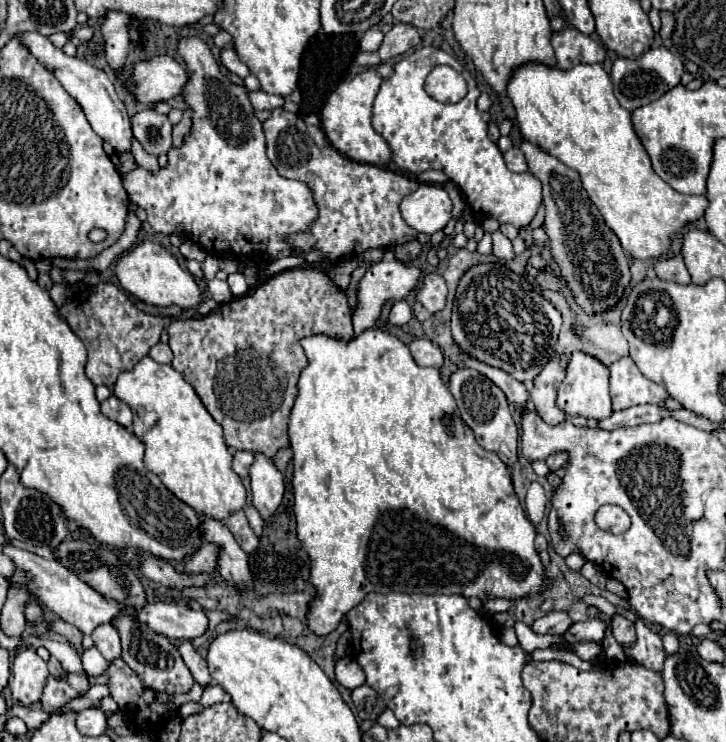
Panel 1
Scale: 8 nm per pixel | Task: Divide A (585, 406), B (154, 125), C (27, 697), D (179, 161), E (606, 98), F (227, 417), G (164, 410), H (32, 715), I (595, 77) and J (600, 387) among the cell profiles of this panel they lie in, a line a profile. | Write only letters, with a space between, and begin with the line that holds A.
A J
B
C
D
E I
F
G
H

